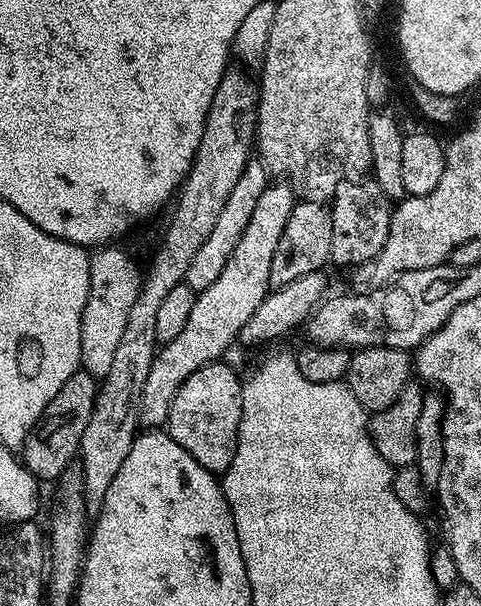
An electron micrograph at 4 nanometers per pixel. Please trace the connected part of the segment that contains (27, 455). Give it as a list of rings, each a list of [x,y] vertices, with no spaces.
[[[79,368],[56,392],[56,396],[48,404],[42,421],[35,426],[34,431],[26,438],[20,448],[20,461],[28,468],[28,472],[43,483],[53,483],[61,479],[63,471],[69,469],[78,458],[80,436],[84,436],[84,428],[88,428],[88,420],[92,420],[92,408],[98,395],[99,383],[86,369]]]

